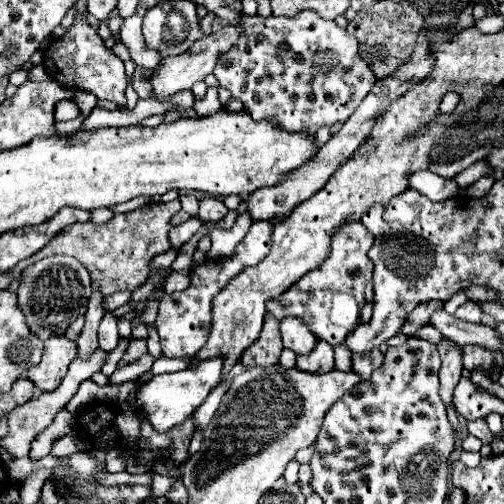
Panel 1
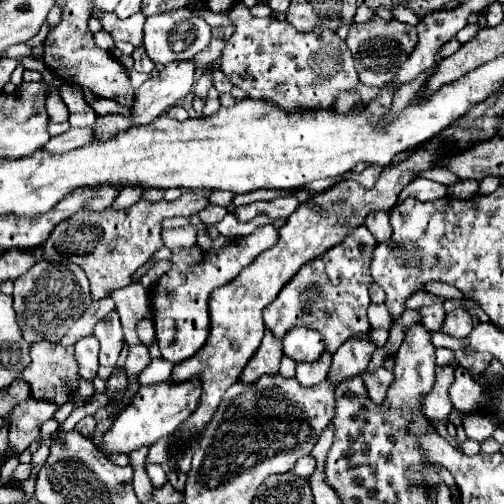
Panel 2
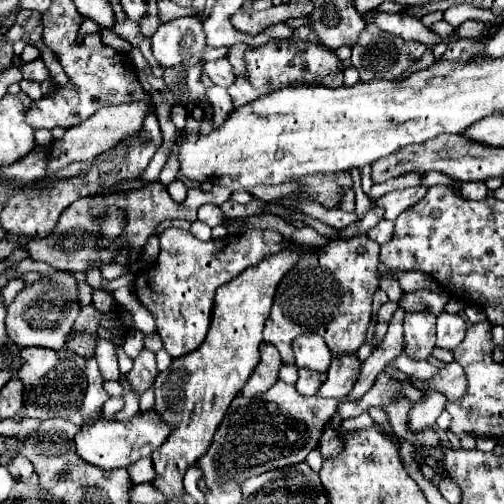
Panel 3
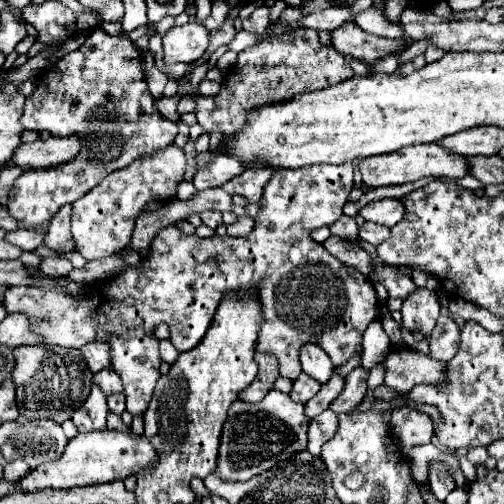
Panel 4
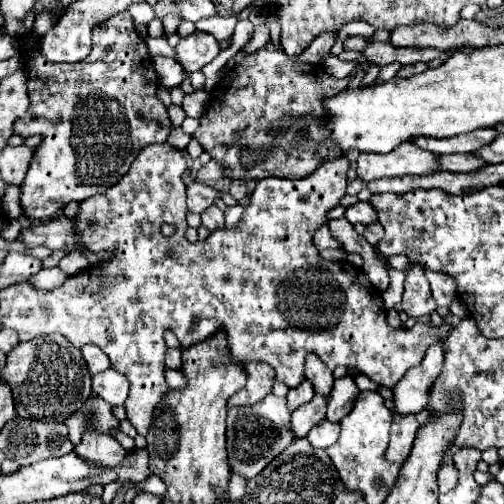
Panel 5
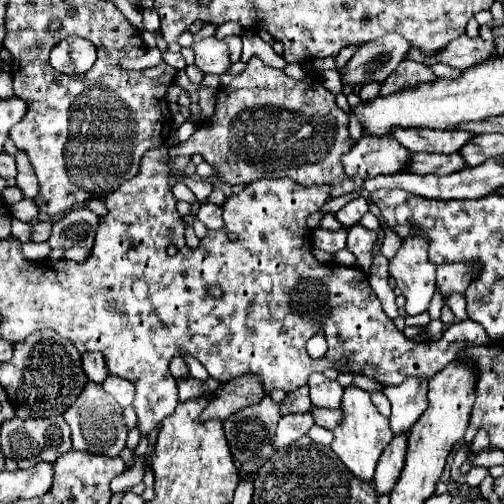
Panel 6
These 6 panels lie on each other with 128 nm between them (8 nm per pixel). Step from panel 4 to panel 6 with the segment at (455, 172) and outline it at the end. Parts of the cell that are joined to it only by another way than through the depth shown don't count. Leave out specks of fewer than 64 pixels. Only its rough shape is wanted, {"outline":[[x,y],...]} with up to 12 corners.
{"outline":[[362,136],[342,156],[346,176],[404,170],[412,154],[392,136]]}

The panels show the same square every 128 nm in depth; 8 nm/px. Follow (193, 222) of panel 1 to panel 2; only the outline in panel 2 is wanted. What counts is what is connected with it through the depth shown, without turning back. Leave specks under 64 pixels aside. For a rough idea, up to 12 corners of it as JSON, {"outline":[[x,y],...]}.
{"outline":[[270,224],[222,252],[196,228],[162,230],[170,270],[150,288],[162,358],[194,356],[210,292],[274,246]]}

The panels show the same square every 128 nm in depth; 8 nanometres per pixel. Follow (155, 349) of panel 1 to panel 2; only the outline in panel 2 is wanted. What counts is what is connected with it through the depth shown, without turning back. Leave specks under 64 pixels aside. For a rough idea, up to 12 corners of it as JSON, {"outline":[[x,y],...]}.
{"outline":[[152,360],[142,370],[140,384],[154,386],[170,380],[174,364]]}

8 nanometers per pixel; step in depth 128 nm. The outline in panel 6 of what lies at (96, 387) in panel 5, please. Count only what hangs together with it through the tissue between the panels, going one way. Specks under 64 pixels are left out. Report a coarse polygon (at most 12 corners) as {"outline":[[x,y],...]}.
{"outline":[[110,374],[102,386],[122,408],[132,404],[134,388]]}

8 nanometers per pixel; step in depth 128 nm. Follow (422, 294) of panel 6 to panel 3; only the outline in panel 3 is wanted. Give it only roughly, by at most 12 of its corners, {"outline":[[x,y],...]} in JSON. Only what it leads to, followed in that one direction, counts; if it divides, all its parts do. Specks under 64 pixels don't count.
{"outline":[[406,312],[406,354],[428,360],[434,348],[436,316]]}

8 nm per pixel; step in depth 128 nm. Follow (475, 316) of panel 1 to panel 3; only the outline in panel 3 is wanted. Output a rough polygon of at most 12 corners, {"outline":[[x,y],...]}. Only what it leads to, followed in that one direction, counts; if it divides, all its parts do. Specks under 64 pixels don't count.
{"outline":[[460,314],[438,316],[436,348],[456,350],[466,322]]}

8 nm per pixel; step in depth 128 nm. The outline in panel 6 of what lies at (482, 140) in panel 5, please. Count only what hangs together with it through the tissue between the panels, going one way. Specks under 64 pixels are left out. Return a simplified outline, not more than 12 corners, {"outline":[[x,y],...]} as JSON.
{"outline":[[394,128],[410,152],[458,152],[470,132]]}

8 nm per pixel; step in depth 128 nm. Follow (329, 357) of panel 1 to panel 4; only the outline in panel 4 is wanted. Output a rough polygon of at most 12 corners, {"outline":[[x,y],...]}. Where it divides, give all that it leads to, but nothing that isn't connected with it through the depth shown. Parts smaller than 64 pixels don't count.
{"outline":[[302,372],[290,390],[296,402],[308,402],[320,384]]}

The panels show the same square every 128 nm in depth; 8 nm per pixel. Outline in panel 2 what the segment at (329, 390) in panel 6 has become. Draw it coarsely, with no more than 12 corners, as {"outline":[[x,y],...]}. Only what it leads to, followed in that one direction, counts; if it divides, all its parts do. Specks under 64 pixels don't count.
{"outline":[[294,328],[284,338],[284,354],[312,362],[324,354],[320,332]]}

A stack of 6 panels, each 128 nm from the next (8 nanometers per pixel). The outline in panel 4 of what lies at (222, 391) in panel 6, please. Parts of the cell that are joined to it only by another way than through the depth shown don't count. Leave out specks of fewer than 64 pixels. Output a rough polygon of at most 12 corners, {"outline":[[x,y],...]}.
{"outline":[[256,352],[258,374],[240,392],[242,402],[260,402],[278,378],[276,356]]}

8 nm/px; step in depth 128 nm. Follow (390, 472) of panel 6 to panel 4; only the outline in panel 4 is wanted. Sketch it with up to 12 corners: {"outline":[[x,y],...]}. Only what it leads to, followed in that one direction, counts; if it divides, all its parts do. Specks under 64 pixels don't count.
{"outline":[[408,406],[392,410],[390,426],[404,456],[434,436],[430,416]]}

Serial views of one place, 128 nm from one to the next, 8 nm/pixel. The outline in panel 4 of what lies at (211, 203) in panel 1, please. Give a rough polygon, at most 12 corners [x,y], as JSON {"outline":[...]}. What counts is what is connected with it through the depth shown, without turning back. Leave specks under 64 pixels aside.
{"outline":[[202,212],[200,218],[208,228],[222,224],[222,212]]}

